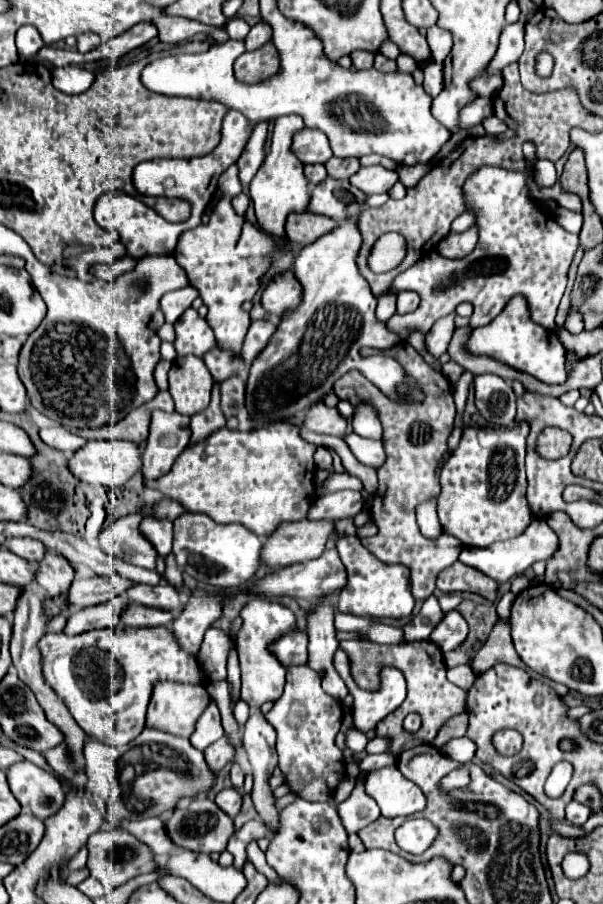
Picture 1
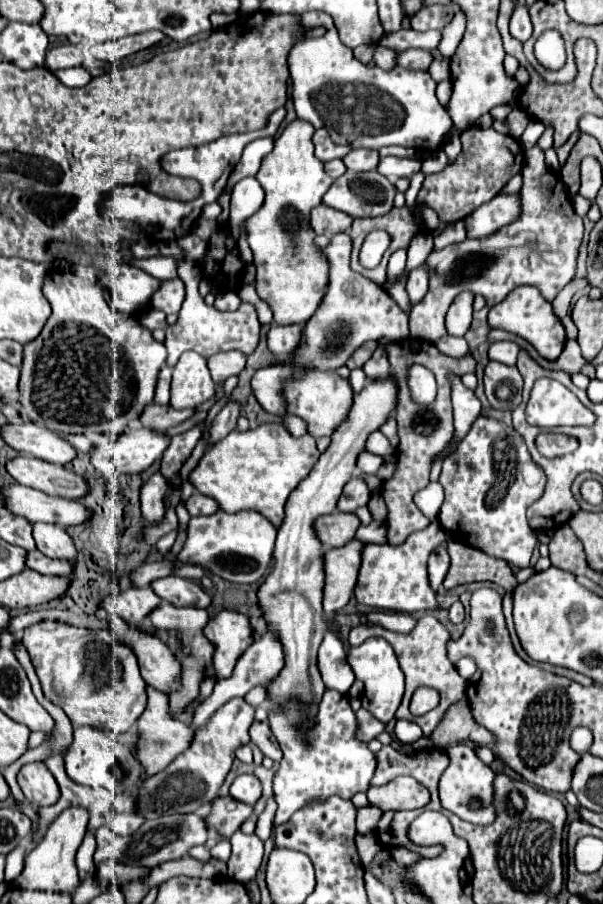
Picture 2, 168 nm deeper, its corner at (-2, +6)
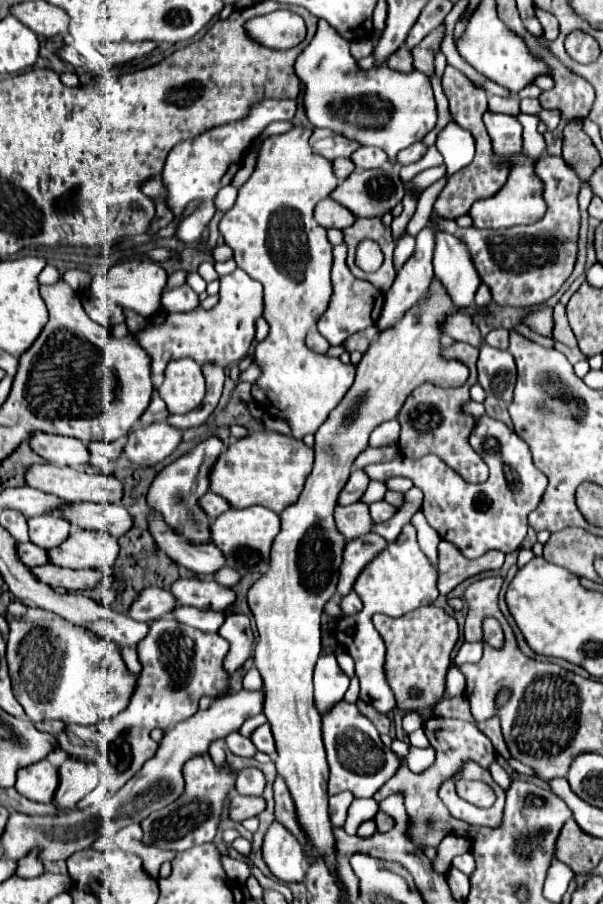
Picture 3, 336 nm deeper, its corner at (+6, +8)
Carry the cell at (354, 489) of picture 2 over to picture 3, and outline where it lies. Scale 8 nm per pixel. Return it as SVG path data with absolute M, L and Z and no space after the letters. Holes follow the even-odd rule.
M354 470L354 472L350 474L350 480L346 482L344 490L342 490L340 496L338 496L338 504L340 504L340 506L348 506L348 504L358 502L360 496L364 494L364 490L368 488L368 482L370 482L370 480L368 480L368 476L366 476L364 470Z

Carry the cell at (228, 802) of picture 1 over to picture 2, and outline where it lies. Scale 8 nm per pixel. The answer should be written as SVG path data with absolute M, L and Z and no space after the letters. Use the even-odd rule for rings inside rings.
M240 774L230 786L230 794L236 800L246 802L248 806L254 806L256 800L262 796L262 784L254 774Z

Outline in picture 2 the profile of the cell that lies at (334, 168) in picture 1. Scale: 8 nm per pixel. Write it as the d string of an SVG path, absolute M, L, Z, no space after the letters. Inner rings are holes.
M352 150L346 158L344 164L348 170L352 172L368 172L368 170L376 170L380 162L380 154L378 150Z

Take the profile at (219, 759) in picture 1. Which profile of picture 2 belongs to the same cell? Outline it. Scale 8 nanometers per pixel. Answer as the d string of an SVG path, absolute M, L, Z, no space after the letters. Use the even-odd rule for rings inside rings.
M232 698L222 708L218 708L206 724L194 728L190 748L178 754L176 760L166 770L142 782L136 794L136 814L140 814L146 820L160 818L164 814L188 814L188 812L206 816L210 812L212 800L216 798L234 762L236 748L250 742L248 730L254 722L254 712L254 706L244 702L244 698Z

